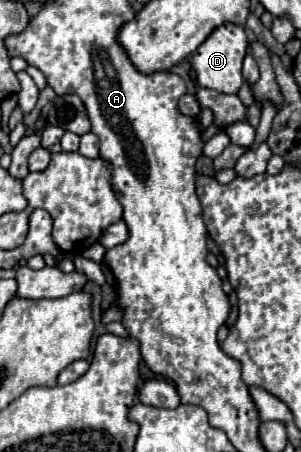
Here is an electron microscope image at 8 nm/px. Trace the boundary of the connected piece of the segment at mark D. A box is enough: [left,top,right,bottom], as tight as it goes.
[191,22,248,94]

